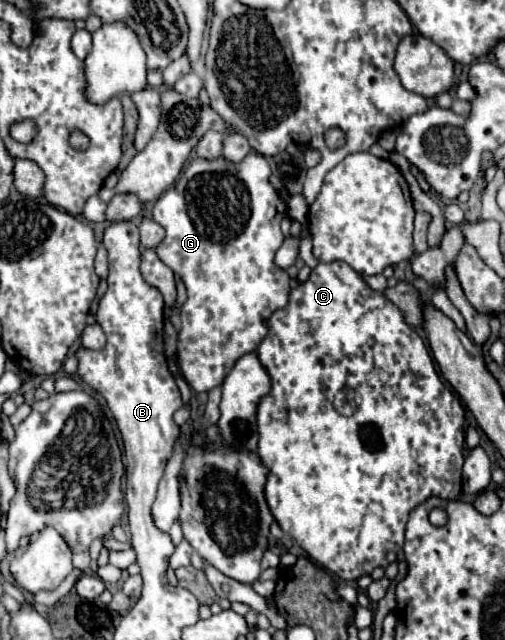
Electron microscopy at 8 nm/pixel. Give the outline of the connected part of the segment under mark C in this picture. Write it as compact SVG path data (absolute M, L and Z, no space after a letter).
M344 261L318 263L310 273L308 281L298 285L290 293L290 303L278 309L268 321L268 335L258 347L258 357L272 377L272 391L258 405L258 455L262 463L270 469L266 481L266 501L272 515L284 533L290 533L298 545L310 555L312 561L322 565L340 581L358 581L362 575L370 575L376 567L388 567L398 559L404 547L404 525L412 507L420 505L428 497L440 497L446 501L456 501L462 497L462 465L464 465L464 419L466 411L460 397L448 389L438 377L430 353L420 339L420 335L404 323L400 309L390 303L382 293L370 289L364 279Z

